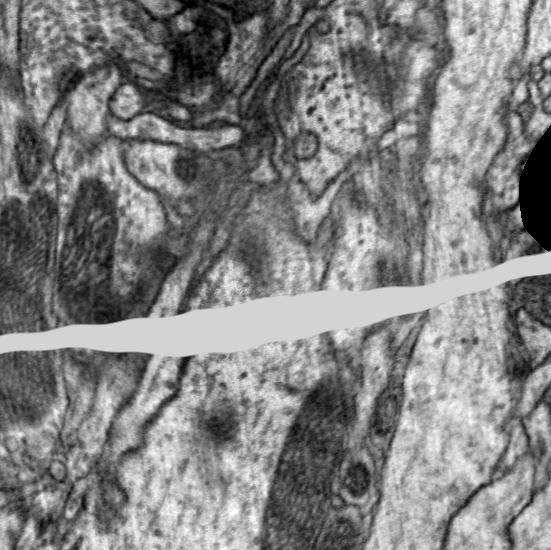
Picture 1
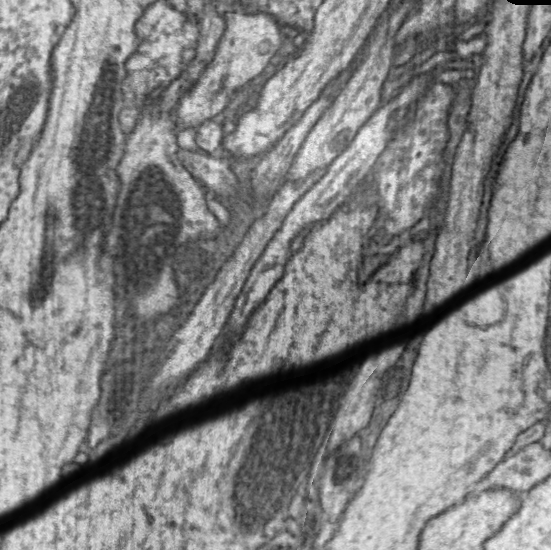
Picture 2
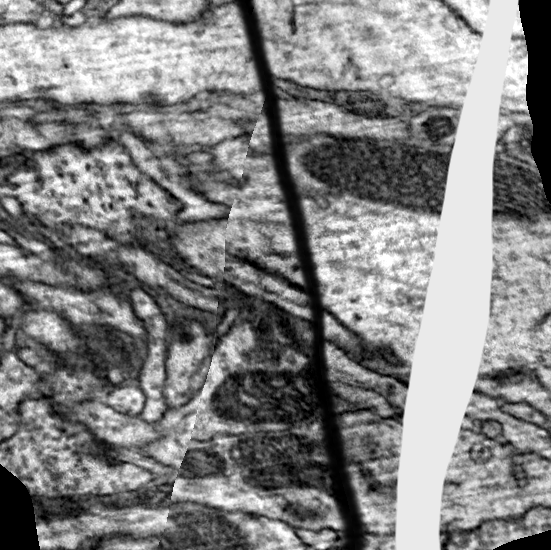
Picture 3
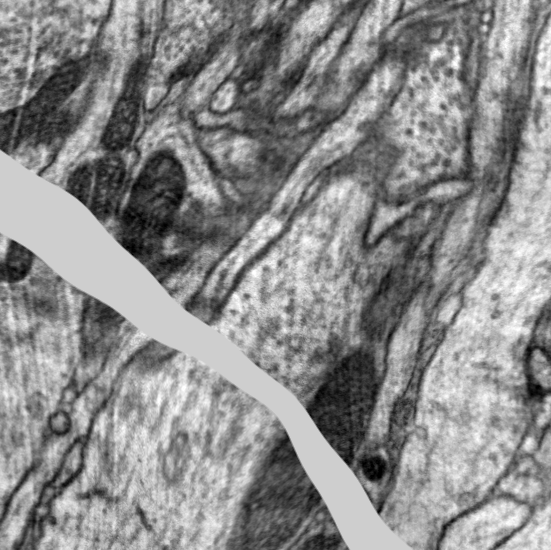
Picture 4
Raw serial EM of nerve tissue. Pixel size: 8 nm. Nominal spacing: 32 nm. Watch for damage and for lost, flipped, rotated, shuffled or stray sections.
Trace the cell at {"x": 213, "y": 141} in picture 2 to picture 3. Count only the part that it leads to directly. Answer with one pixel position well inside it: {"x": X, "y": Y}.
{"x": 127, "y": 397}

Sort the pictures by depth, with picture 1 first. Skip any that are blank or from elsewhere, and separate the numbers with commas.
1, 3, 4, 2

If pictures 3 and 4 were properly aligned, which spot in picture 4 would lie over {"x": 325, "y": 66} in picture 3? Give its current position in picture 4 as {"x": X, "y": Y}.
{"x": 439, "y": 388}

